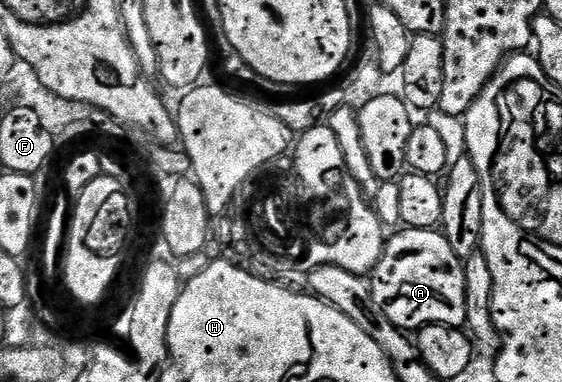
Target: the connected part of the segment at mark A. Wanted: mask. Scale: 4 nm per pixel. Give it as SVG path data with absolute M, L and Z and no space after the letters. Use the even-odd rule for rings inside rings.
M400 228L396 235L389 237L384 244L384 251L378 264L370 275L372 302L385 318L391 320L401 332L419 332L426 326L463 327L466 323L466 280L464 262L450 248L439 229L409 230Z

